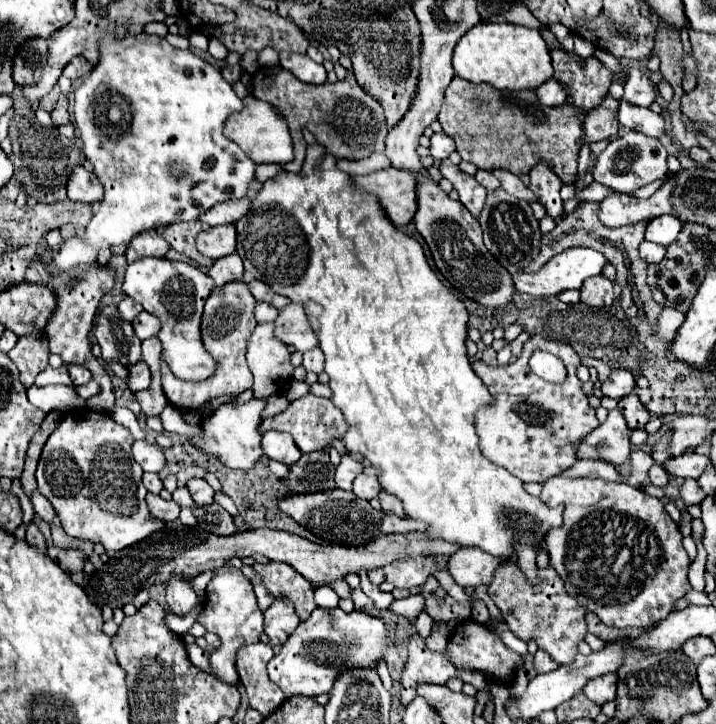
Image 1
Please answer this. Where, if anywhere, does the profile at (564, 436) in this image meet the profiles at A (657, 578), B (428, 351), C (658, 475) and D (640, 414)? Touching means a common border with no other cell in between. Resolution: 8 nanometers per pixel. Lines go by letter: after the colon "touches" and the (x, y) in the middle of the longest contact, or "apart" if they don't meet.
A: touches (551, 477)
B: touches (491, 460)
C: apart
D: apart

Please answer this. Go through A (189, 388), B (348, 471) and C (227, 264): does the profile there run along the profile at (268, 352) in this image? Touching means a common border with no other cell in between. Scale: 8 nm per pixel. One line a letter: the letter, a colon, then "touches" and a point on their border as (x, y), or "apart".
A: touches (246, 358)
B: apart
C: apart

